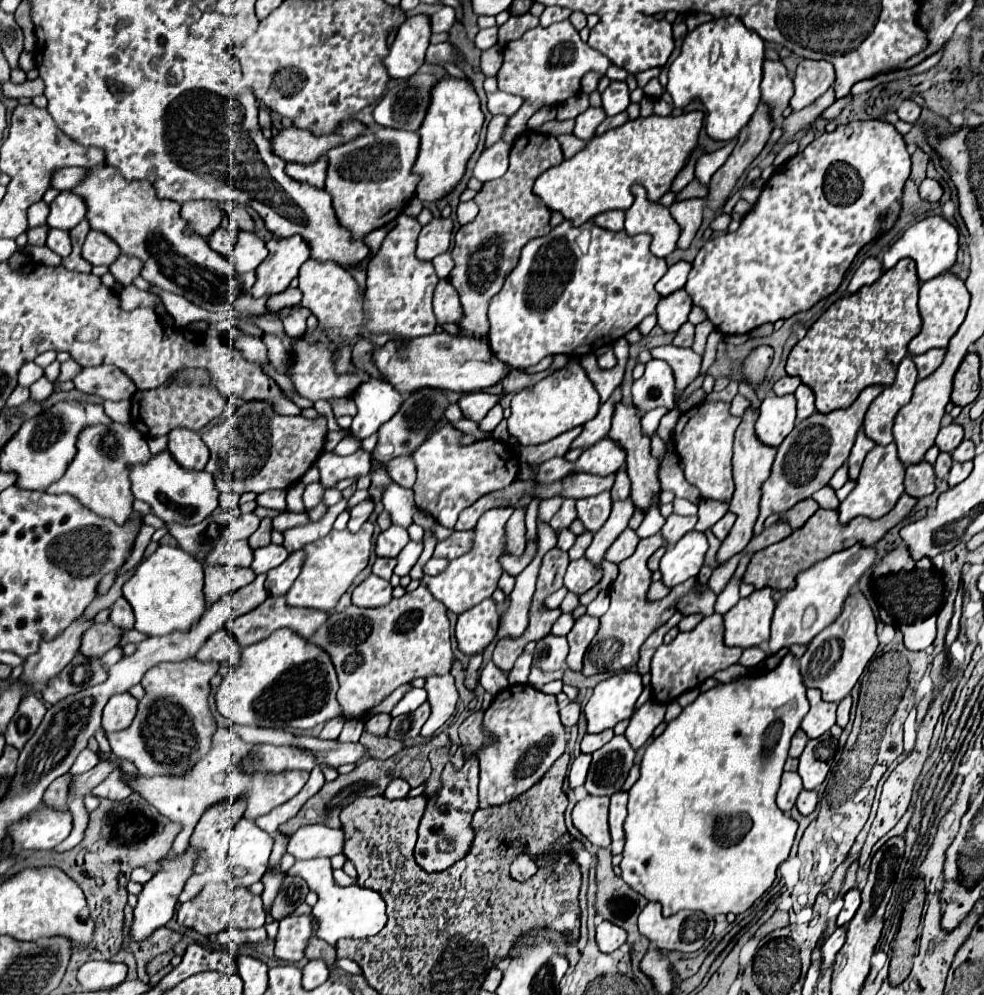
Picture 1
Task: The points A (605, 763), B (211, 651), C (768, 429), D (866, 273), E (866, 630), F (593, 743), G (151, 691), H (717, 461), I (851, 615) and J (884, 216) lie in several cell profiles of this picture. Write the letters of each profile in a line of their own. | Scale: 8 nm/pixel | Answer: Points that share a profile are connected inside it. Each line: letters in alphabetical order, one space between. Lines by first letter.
A
B
C
D
E I
F
G
H
J

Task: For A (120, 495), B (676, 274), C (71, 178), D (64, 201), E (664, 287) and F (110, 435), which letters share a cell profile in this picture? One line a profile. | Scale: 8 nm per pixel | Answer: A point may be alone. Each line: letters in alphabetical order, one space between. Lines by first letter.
A F
B E
C
D

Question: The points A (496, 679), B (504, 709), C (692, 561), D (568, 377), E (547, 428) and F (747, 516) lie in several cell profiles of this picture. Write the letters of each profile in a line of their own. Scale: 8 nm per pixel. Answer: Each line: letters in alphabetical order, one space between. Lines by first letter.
A
B
C
D E
F

